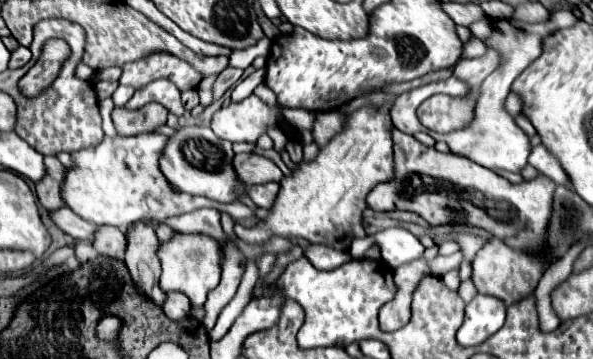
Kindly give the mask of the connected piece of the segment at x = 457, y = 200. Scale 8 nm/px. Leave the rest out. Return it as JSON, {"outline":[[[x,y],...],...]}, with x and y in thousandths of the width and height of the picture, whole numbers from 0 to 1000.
{"outline":[[[666,362],[666,490],[663,501],[653,501],[629,524],[619,546],[619,568],[629,585],[656,591],[656,585],[686,585],[700,591],[710,607],[720,613],[723,630],[747,630],[747,624],[794,624],[801,635],[811,635],[825,646],[828,657],[848,669],[865,696],[889,702],[902,719],[922,719],[926,741],[933,724],[926,719],[926,680],[922,680],[922,635],[929,618],[929,585],[933,585],[933,540],[936,540],[936,507],[922,490],[909,490],[902,501],[882,507],[882,513],[862,513],[848,490],[835,485],[831,474],[818,474],[815,462],[794,451],[784,435],[771,435],[764,423],[740,423],[734,412],[723,412],[710,396],[703,396],[696,379],[680,373]]]}

